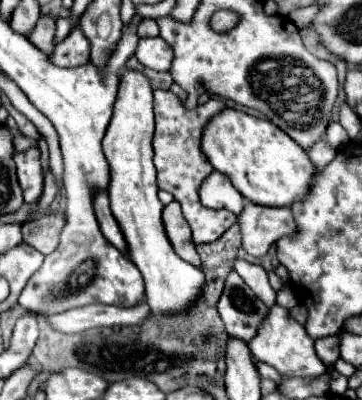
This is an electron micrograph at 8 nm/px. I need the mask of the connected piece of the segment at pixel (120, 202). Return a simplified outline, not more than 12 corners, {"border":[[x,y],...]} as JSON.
{"border":[[120,75],[102,147],[112,213],[156,317],[204,273],[174,253],[152,163],[152,85]]}

